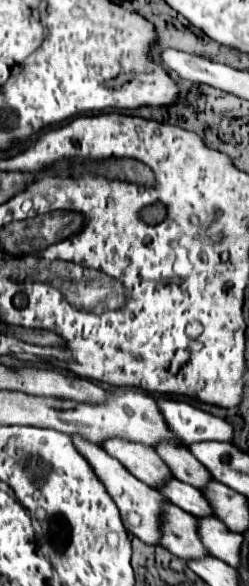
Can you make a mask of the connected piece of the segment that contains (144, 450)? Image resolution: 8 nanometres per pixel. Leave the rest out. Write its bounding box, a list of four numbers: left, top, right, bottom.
[104,438,174,488]

